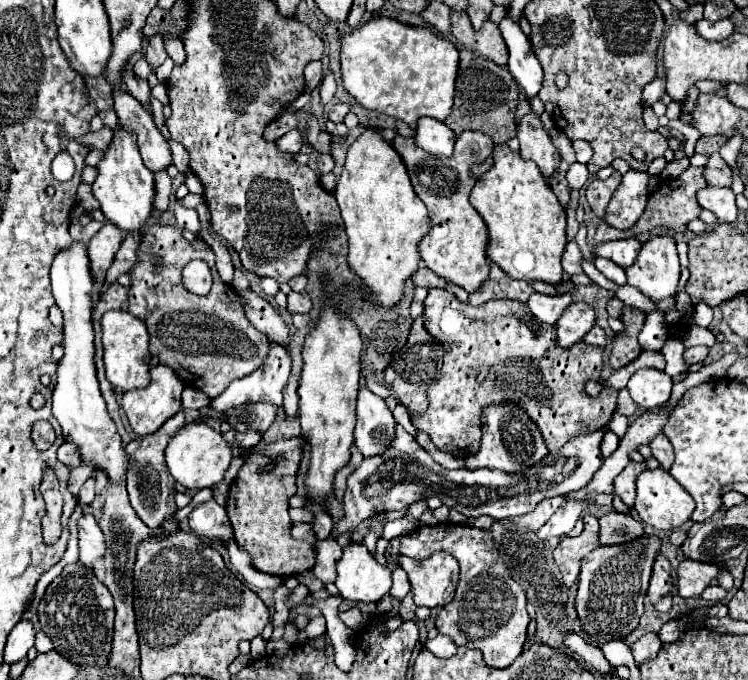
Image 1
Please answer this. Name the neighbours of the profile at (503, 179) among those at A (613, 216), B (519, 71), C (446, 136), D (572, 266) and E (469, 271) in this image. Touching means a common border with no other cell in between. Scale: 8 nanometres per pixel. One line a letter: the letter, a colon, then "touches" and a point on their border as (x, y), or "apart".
A: apart
B: apart
C: apart
D: touches (561, 259)
E: touches (481, 219)

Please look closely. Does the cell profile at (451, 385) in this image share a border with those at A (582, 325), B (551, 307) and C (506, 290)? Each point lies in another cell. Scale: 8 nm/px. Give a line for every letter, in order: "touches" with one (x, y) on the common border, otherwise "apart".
A: touches (559, 344)
B: touches (536, 317)
C: touches (497, 298)

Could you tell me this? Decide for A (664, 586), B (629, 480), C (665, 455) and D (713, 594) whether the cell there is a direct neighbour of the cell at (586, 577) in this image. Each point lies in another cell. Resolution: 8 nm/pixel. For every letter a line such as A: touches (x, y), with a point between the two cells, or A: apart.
A: touches (650, 575)
B: apart
C: apart
D: apart

